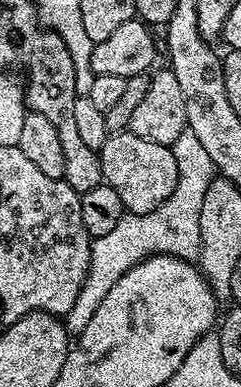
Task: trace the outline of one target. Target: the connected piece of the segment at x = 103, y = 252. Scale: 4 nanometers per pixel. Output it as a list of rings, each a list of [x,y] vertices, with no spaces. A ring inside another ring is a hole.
[[[189,127],[177,137],[171,150],[177,164],[177,184],[172,195],[152,212],[123,213],[107,235],[91,241],[89,270],[86,272],[75,304],[64,318],[64,325],[71,335],[77,336],[82,333],[112,285],[116,284],[124,272],[142,262],[144,258],[154,257],[155,254],[166,254],[186,261],[197,261],[200,248],[200,209],[206,190],[216,176],[216,168],[210,155]]]

